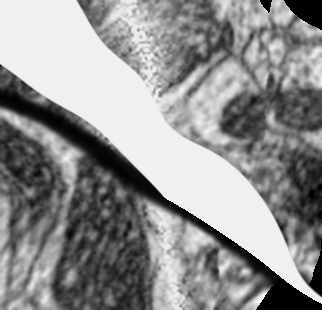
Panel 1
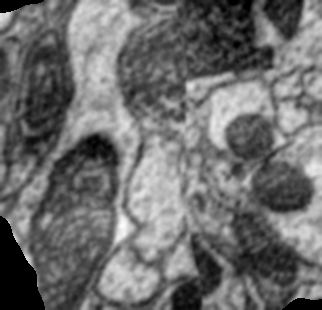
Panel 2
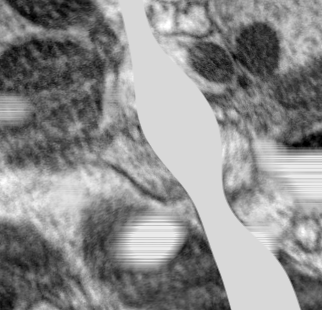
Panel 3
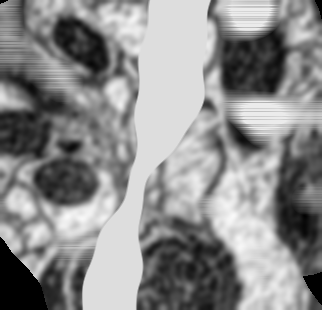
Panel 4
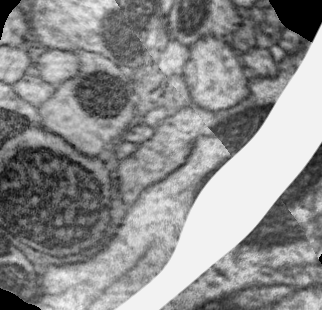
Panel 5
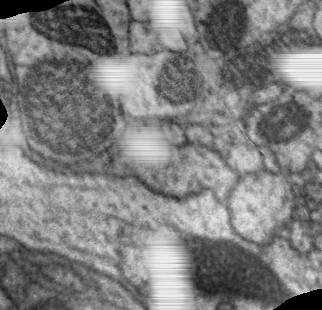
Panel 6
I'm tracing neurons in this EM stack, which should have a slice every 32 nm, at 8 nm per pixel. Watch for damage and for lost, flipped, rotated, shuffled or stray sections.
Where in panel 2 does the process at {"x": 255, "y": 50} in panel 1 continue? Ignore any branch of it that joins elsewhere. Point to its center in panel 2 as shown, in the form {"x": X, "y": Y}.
{"x": 286, "y": 86}

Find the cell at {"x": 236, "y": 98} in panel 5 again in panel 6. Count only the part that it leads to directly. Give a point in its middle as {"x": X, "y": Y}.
{"x": 259, "y": 205}

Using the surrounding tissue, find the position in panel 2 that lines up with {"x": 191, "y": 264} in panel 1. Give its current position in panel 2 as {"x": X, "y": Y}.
{"x": 161, "y": 287}

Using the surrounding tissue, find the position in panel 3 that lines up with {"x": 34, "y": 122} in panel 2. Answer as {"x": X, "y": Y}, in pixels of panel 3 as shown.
{"x": 45, "y": 270}

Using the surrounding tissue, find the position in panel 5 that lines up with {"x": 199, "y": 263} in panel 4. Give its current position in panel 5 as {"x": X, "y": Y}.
{"x": 98, "y": 216}

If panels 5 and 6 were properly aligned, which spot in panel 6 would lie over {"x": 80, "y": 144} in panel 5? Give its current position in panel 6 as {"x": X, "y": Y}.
{"x": 130, "y": 99}

